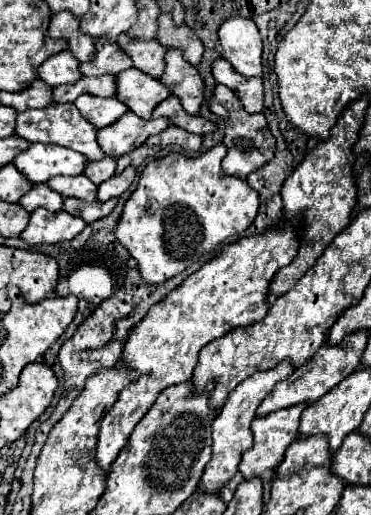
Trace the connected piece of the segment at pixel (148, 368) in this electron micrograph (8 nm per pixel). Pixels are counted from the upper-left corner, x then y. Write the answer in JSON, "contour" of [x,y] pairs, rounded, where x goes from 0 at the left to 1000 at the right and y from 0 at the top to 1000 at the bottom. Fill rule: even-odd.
{"contour":[[[755,429],[755,449],[722,449],[712,456],[652,460],[620,472],[598,491],[550,511],[528,530],[501,538],[442,584],[420,588],[404,608],[356,635],[345,662],[334,666],[329,705],[340,717],[372,724],[350,751],[323,759],[318,779],[280,806],[264,860],[259,899],[280,918],[340,864],[356,833],[410,790],[426,763],[458,748],[501,744],[534,701],[534,685],[550,670],[604,654],[636,635],[668,635],[701,623],[722,604],[722,553],[749,522],[776,515],[803,487],[803,452],[792,429]]]}

